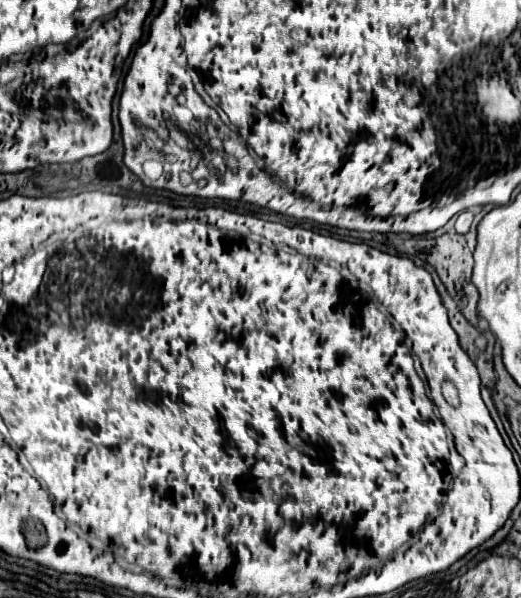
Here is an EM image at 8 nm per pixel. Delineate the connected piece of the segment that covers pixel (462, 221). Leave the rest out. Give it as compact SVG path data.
M463 211L459 217L457 217L457 221L455 221L455 231L457 233L467 233L469 231L469 227L471 227L471 221L473 221L473 215L469 213L469 211Z

